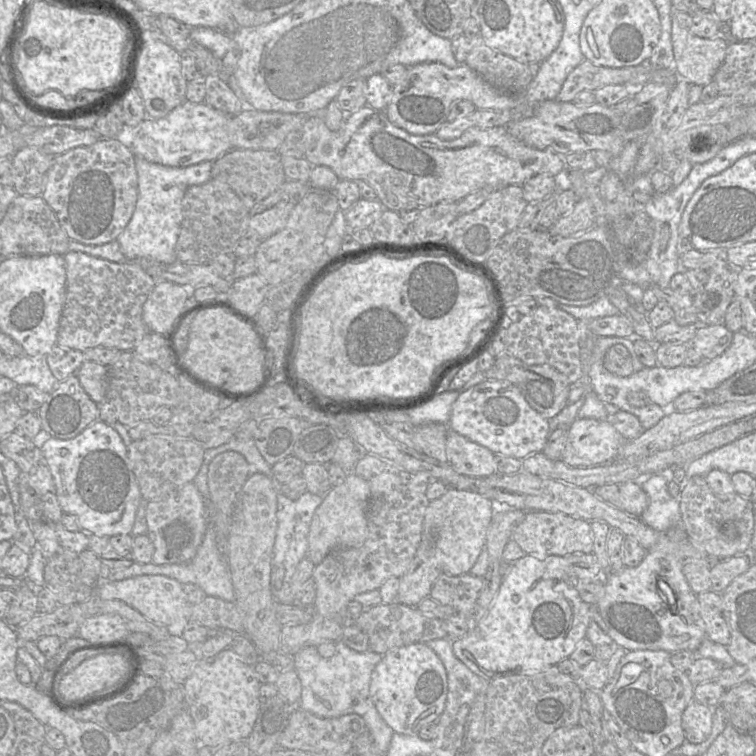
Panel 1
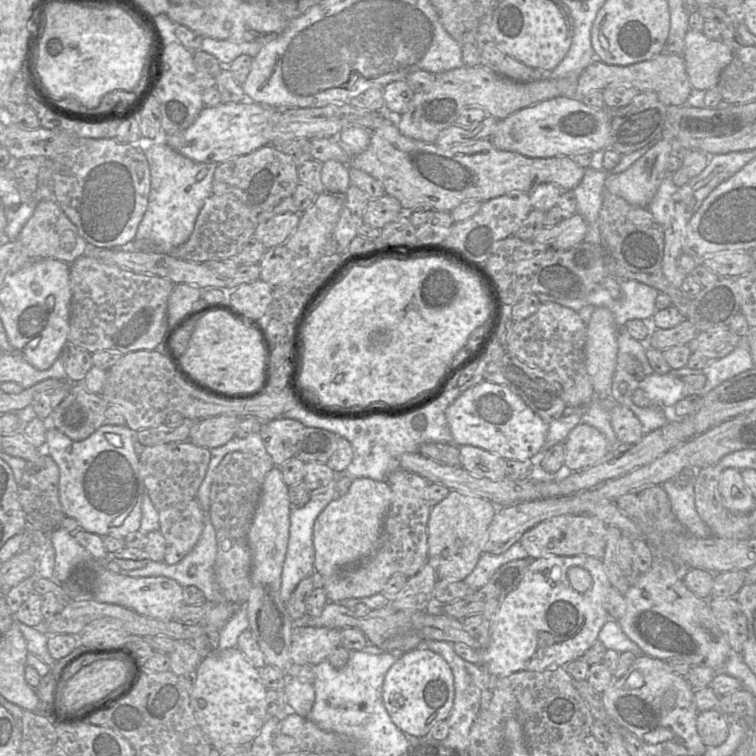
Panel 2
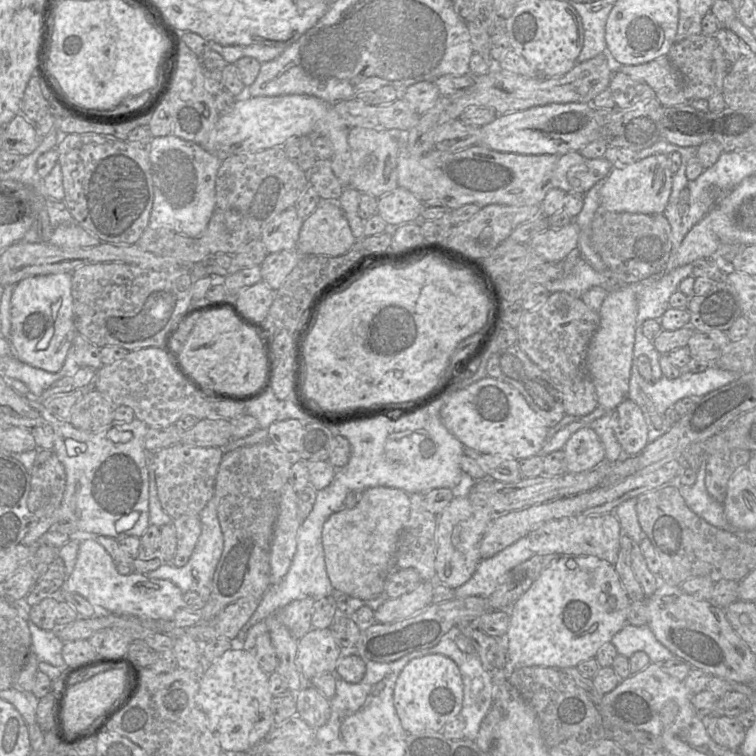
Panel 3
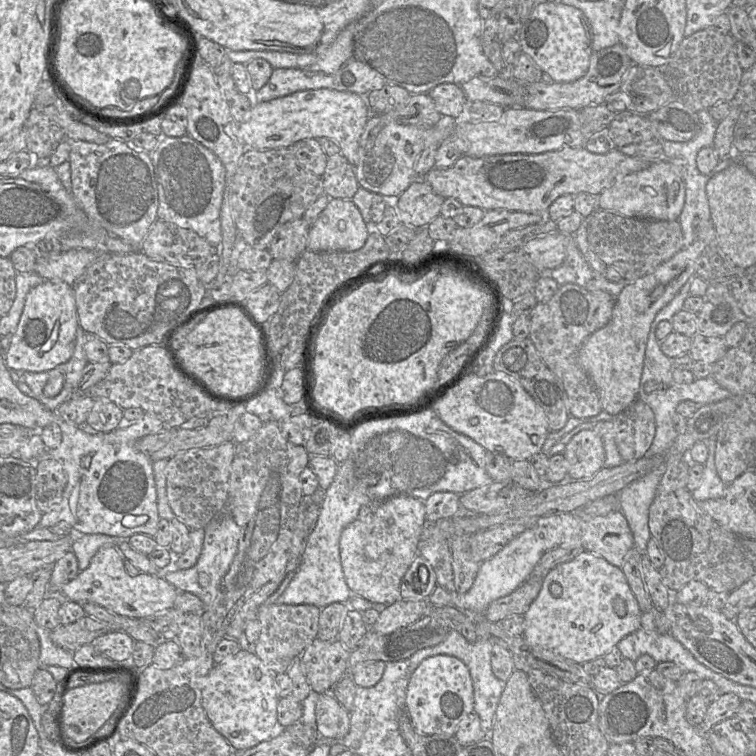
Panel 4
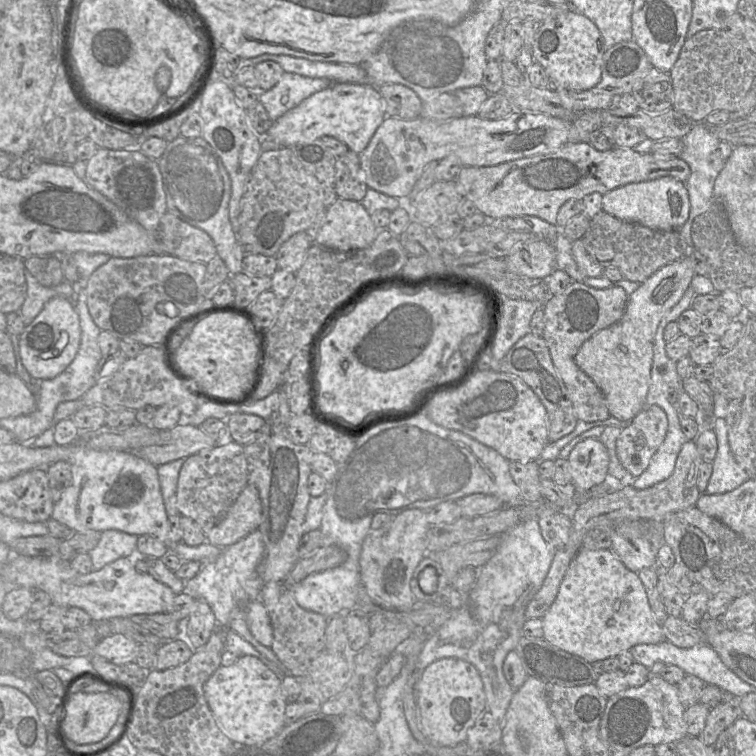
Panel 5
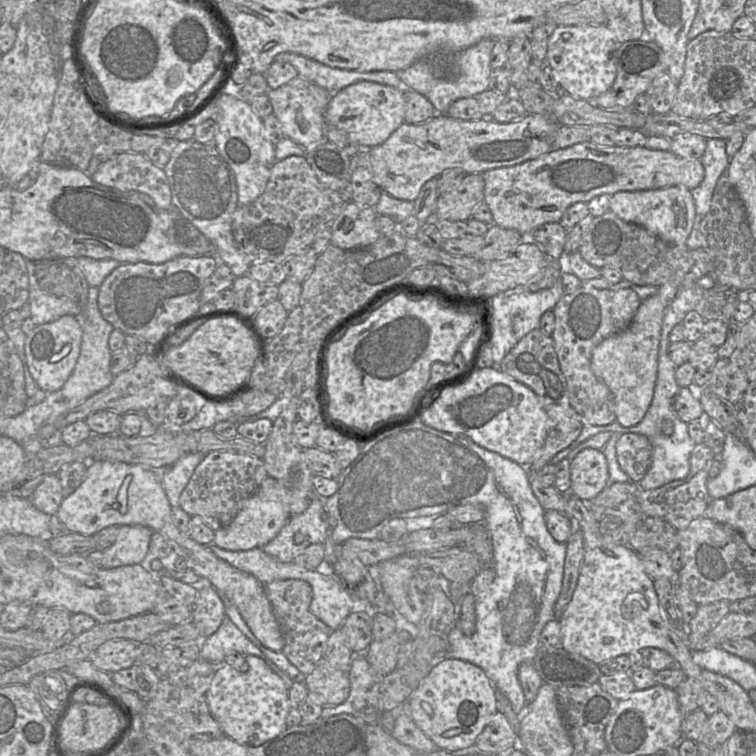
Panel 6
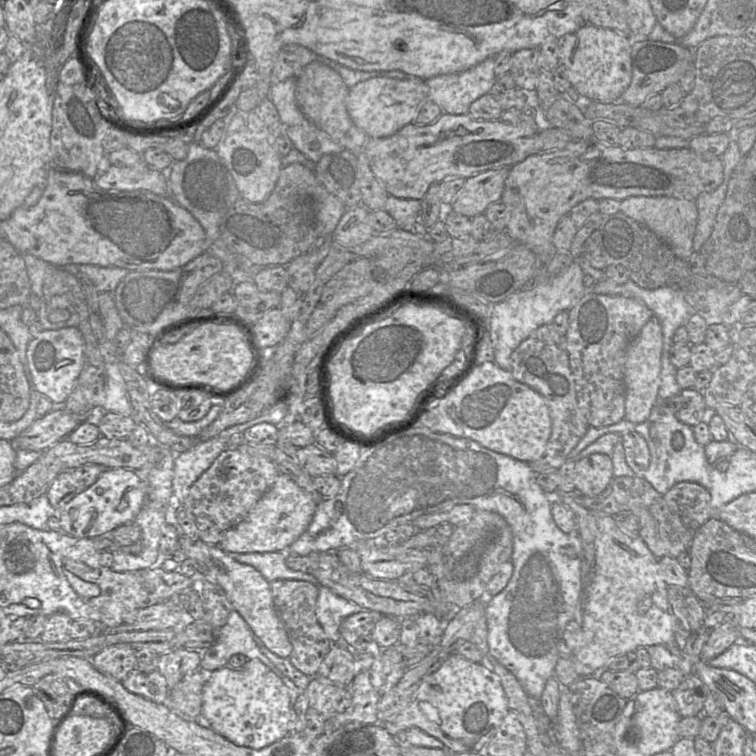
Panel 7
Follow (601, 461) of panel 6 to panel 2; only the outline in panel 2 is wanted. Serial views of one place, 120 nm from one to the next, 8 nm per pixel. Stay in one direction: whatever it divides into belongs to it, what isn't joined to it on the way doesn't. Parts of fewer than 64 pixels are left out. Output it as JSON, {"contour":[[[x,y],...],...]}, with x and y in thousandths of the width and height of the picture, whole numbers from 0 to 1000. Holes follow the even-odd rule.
{"contour":[[[767,560],[750,577],[746,620],[766,623],[796,610],[808,595],[800,577],[787,565]]]}

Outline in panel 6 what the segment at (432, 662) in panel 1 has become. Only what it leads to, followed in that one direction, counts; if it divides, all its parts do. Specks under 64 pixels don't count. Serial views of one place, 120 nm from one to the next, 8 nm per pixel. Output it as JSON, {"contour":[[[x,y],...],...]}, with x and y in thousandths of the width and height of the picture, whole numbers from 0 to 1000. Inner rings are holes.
{"contour":[[[591,870],[574,880],[538,927],[538,943],[550,960],[578,985],[579,991],[594,995],[628,985],[631,975],[657,940],[656,910],[643,889],[611,872]]]}

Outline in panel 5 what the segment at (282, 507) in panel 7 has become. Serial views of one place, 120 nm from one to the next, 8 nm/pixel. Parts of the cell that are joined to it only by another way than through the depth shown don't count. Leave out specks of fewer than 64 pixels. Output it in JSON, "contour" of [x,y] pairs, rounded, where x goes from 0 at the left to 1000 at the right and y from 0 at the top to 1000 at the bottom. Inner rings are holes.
{"contour":[[[328,640],[294,687],[275,704],[274,717],[298,725],[337,702],[345,688],[345,664],[336,642]]]}

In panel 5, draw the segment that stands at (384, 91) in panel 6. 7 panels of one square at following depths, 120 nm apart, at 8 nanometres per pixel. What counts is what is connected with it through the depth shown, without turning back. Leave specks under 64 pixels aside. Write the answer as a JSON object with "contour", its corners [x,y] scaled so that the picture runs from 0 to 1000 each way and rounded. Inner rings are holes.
{"contour":[[[443,110],[418,122],[360,163],[351,181],[370,194],[388,194],[430,180],[459,192],[478,204],[511,156],[509,139],[499,115],[475,110]]]}

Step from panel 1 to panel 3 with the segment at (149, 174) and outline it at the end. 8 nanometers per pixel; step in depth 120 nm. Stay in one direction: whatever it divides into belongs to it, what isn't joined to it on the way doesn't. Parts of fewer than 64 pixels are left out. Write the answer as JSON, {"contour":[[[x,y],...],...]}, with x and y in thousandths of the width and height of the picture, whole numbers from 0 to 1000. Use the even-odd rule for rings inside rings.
{"contour":[[[230,179],[202,181],[196,194],[204,245],[197,302],[221,302],[247,313],[265,312],[286,271],[286,235],[292,209],[261,189]]]}

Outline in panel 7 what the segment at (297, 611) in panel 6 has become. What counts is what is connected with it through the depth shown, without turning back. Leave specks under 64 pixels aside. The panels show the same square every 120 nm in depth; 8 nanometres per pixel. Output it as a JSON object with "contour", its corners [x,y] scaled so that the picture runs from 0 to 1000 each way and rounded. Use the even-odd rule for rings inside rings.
{"contour":[[[378,766],[360,769],[357,776],[364,807],[376,824],[386,853],[382,874],[409,896],[421,893],[421,886],[440,852],[418,816],[421,779],[406,769]]]}

